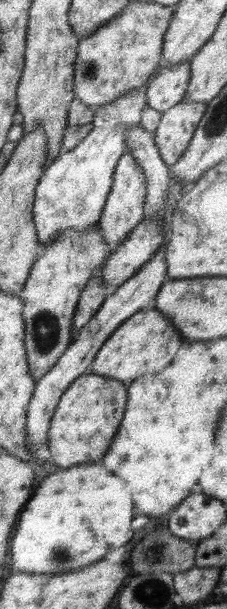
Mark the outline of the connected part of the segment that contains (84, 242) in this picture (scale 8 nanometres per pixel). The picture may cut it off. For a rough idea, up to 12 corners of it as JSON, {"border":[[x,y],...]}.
{"border":[[99,222],[43,248],[19,294],[36,382],[72,344],[111,253]]}

